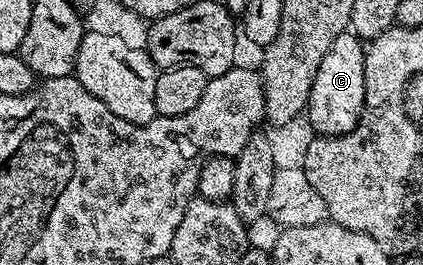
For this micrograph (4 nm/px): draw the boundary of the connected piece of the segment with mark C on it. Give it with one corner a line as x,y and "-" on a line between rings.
342,32
325,50
321,66
317,66
317,78
313,78
313,90
307,99
305,120
311,123
312,133
320,136
344,136
357,126
365,102
364,41
354,32

